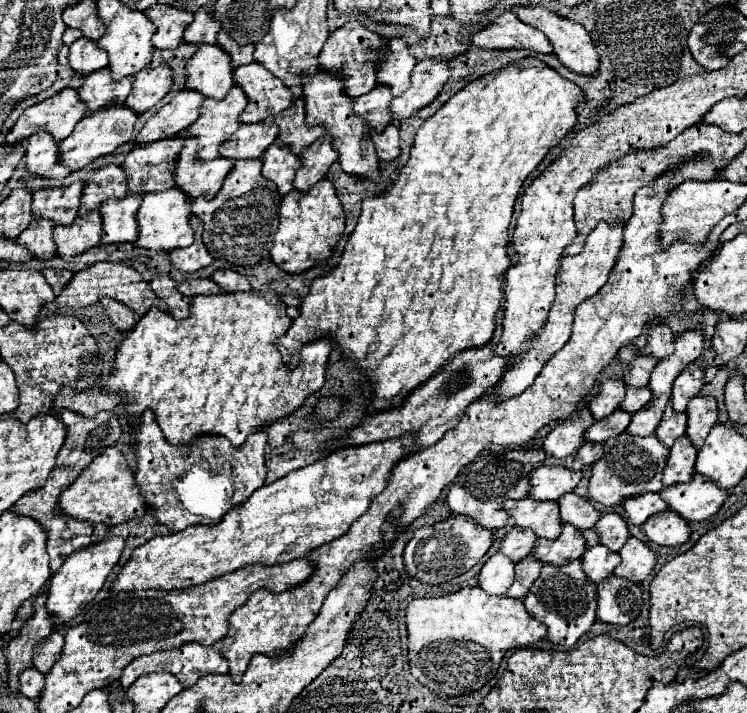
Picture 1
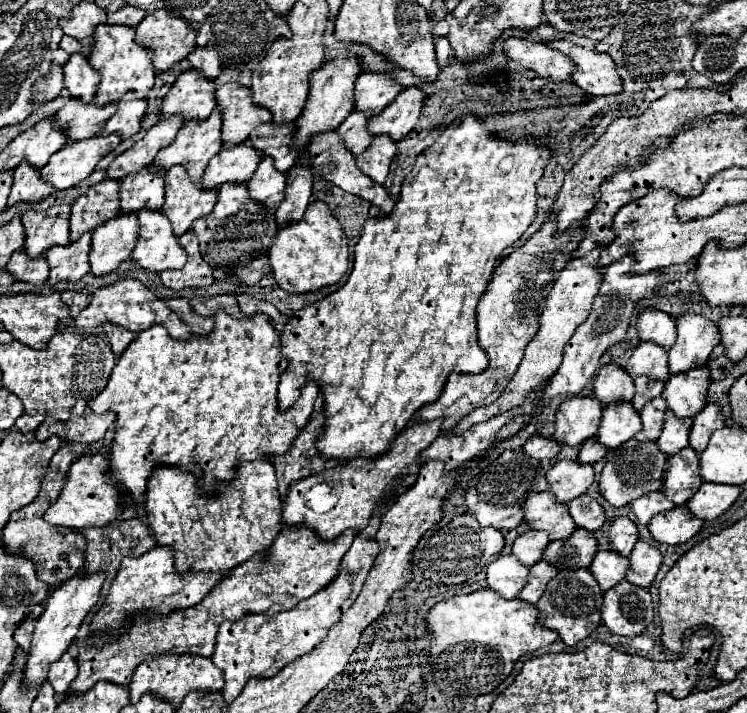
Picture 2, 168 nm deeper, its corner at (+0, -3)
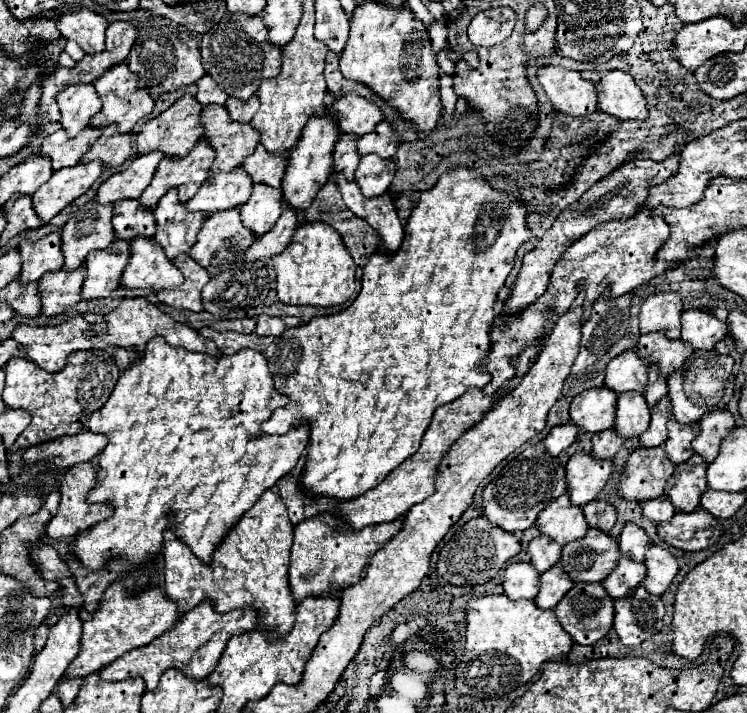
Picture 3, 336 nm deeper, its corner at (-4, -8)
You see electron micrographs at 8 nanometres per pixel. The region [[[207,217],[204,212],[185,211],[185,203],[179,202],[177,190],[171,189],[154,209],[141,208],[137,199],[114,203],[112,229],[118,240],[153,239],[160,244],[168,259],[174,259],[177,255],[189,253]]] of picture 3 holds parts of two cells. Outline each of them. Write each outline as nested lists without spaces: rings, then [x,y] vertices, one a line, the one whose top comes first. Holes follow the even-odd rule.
[[[175,189],[169,190],[153,211],[156,222],[153,240],[160,244],[168,259],[189,253],[208,217],[204,212],[185,211],[185,203],[179,202]]]
[[[137,199],[113,204],[112,229],[115,239],[153,239],[156,222],[153,209],[141,208]]]

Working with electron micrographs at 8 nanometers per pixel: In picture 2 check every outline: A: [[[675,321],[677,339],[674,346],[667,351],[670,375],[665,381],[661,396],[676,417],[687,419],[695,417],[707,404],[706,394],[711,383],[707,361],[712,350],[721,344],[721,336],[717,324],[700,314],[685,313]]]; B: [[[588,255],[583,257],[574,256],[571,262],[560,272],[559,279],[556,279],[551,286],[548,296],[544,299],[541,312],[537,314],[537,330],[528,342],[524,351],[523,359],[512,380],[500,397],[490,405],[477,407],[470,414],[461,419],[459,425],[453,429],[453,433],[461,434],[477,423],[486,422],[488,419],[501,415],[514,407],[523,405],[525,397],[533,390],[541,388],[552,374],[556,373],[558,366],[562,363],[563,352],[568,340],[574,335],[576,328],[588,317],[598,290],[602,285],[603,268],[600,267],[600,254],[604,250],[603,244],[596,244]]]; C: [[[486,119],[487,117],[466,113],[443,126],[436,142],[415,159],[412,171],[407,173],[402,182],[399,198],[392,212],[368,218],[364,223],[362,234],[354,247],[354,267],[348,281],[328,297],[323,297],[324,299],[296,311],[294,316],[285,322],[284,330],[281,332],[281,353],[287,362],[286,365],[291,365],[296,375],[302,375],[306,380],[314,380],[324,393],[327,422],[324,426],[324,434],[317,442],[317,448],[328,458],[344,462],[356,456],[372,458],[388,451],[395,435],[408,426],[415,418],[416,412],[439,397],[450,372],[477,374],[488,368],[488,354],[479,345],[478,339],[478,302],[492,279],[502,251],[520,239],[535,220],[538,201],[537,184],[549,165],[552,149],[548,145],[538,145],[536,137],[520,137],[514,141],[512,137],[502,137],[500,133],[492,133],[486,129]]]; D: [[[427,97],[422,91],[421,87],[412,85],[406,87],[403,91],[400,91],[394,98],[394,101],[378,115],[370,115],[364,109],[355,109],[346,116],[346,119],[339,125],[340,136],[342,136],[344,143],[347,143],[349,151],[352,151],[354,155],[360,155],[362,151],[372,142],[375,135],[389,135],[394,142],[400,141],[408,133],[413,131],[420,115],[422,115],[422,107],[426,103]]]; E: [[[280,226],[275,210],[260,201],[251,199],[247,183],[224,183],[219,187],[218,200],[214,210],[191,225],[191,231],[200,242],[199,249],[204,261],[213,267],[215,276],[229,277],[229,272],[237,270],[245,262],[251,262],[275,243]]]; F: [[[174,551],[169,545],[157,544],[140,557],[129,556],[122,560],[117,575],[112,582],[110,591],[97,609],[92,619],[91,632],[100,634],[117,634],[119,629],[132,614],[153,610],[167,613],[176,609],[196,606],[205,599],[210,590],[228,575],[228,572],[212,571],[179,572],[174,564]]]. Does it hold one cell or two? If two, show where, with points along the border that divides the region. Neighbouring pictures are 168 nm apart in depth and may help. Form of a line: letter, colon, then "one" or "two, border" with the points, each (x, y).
A: two, border (706, 364), (693, 366), (688, 370), (670, 374)
B: one
C: one
D: two, border (371, 115), (367, 123), (367, 129), (374, 136)
E: one
F: one

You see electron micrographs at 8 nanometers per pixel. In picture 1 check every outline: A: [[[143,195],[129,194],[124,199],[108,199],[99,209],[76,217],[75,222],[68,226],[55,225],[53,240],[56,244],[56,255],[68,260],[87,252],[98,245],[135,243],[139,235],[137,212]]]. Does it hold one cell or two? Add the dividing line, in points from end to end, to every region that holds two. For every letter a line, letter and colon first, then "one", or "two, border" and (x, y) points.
A: two, border (99, 209), (101, 219), (99, 244)

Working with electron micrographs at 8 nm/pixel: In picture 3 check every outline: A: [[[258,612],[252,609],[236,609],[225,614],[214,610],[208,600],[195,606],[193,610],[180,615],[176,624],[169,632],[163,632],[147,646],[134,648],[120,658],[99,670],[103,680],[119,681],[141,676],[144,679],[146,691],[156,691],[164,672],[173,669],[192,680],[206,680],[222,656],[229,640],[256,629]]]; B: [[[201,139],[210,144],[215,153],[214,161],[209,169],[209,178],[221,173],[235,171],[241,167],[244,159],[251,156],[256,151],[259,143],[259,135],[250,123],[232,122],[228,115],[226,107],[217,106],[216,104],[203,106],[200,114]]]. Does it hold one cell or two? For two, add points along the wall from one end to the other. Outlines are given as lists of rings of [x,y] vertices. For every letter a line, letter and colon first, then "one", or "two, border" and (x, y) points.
A: one
B: one

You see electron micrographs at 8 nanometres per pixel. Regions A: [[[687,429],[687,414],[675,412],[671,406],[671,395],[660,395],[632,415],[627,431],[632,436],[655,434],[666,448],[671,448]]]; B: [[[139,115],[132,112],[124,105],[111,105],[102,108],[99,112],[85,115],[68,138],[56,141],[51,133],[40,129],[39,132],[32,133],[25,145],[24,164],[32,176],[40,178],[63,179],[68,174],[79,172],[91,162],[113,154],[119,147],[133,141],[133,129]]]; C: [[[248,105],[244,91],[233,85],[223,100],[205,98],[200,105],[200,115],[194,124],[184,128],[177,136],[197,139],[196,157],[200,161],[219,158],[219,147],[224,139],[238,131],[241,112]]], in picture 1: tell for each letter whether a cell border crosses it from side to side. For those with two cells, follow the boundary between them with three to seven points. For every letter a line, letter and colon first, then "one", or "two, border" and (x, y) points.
A: two, border (670, 403), (663, 409), (661, 420), (655, 433)
B: two, border (59, 141), (58, 159), (71, 172)
C: one

